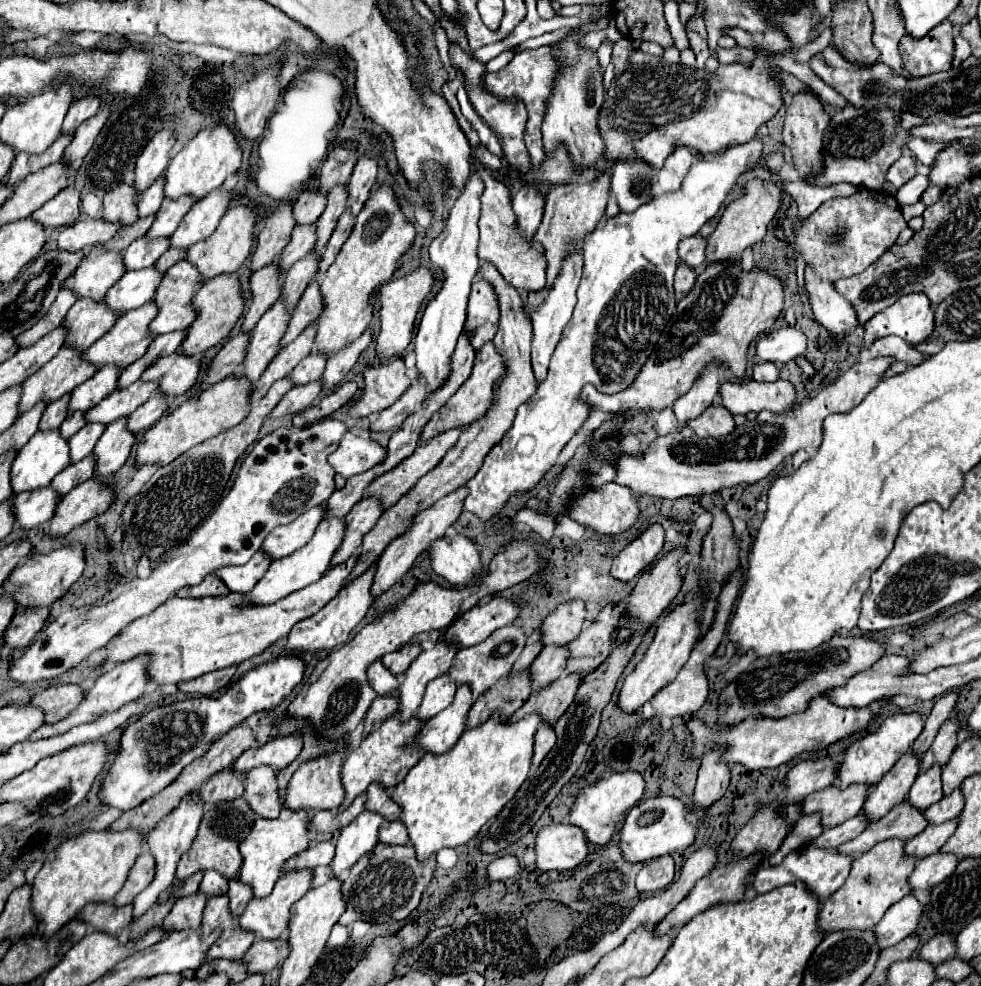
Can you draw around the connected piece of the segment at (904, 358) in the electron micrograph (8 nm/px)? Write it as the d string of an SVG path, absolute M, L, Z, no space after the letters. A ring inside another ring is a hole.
M886 336L886 338L880 338L880 340L876 340L870 348L868 348L868 352L870 352L870 356L890 356L890 358L894 358L894 360L898 360L898 362L904 362L904 364L908 364L908 366L918 366L922 360L924 360L924 356L914 348L914 346L910 346L908 342L904 342L902 338L898 338L898 336Z

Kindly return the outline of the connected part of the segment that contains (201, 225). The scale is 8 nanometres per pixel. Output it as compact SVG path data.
M222 188L220 190L212 190L212 194L208 194L208 198L198 200L192 210L184 216L184 220L180 222L180 226L176 228L176 232L172 234L172 248L190 248L192 244L206 240L216 228L220 218L224 216L224 212L230 206L230 190Z

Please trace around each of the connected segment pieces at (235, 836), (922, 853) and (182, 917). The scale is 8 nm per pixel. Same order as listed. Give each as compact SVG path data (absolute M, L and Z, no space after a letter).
M236 798L232 802L220 802L220 804L206 804L198 834L192 840L190 850L186 850L184 858L180 858L178 862L176 878L186 880L198 870L216 870L226 878L234 878L234 874L242 866L242 858L238 852L238 840L244 840L246 834L252 830L252 822L256 820L254 816L256 816L254 810L248 806L244 798Z
M958 818L942 822L942 824L930 824L918 836L906 842L906 854L916 856L916 858L926 858L938 852L944 846L944 842L954 834L956 826L958 826Z
M200 890L196 894L190 894L188 898L178 898L174 902L172 910L168 912L164 926L170 930L184 930L184 928L196 930L196 928L200 928L204 904L206 904L206 898L204 898L204 894L200 894Z

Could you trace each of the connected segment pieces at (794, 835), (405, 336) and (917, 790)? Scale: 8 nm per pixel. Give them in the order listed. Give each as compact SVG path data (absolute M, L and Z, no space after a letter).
M802 814L798 818L798 822L794 824L792 832L786 836L786 840L782 842L782 846L776 850L776 854L772 854L772 858L768 858L770 866L776 866L784 860L786 854L790 854L796 848L802 848L804 844L810 844L812 840L816 840L822 834L822 822L820 822L820 814Z
M420 266L414 272L410 272L408 276L402 276L398 280L392 280L388 284L384 284L378 292L378 300L380 300L380 320L382 320L382 330L376 338L376 350L380 358L394 358L398 354L402 354L406 350L406 346L412 340L412 330L414 330L414 320L416 314L424 302L424 298L430 294L434 286L434 274Z
M932 766L932 770L920 772L916 782L910 788L908 802L918 806L920 810L926 810L930 804L938 802L942 798L942 782L940 782L940 766Z

